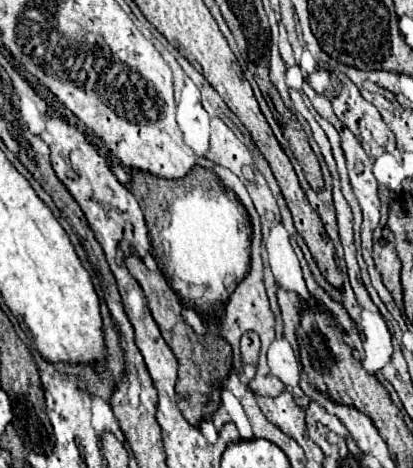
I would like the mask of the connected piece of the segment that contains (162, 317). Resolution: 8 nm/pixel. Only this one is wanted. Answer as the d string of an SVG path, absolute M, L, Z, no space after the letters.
M131 254L125 260L131 276L139 282L139 286L145 292L147 306L153 314L153 320L157 322L165 342L169 344L171 352L175 354L179 362L179 380L177 380L177 402L191 426L199 426L205 418L209 418L217 408L221 406L221 390L225 386L225 380L229 378L229 372L233 368L233 352L231 344L221 338L219 334L197 334L183 318L181 318L181 302L179 296L171 290L169 282L163 278L161 272L149 272L145 262Z

